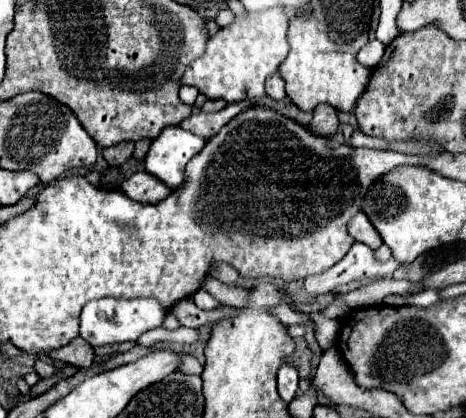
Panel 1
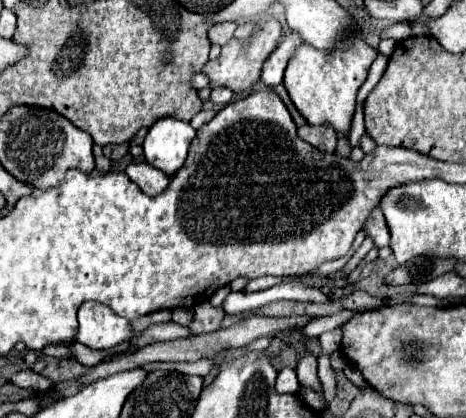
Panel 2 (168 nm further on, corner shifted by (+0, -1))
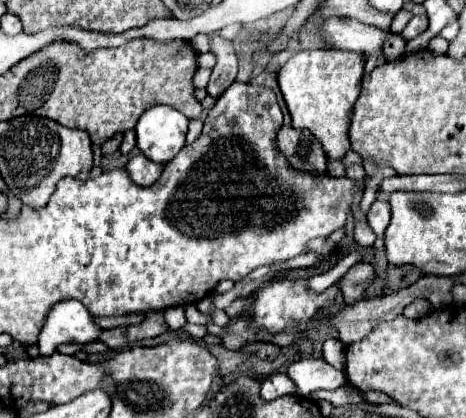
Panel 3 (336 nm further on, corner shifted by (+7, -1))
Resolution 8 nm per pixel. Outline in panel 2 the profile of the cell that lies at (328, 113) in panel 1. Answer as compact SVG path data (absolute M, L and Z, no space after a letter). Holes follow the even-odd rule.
M323 124L323 126L301 126L297 130L299 138L305 140L307 144L311 144L313 148L321 150L321 152L329 152L333 154L335 152L335 146L337 146L337 134L335 130L329 126L329 124Z

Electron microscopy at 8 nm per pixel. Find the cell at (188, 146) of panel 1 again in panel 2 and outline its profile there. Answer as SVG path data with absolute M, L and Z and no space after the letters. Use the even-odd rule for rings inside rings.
M161 118L157 120L143 142L145 158L151 166L163 170L167 176L173 176L185 162L195 130L189 122L179 118Z

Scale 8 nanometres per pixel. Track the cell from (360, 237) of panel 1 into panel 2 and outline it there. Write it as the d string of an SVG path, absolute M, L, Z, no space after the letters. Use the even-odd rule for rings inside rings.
M379 206L371 212L369 220L365 222L365 234L369 234L375 242L375 246L383 248L383 246L389 246L389 228L387 228L387 222L385 222L385 216L383 212L379 210Z

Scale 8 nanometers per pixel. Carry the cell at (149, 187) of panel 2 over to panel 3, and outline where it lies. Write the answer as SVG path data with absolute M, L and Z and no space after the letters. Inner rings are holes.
M138 154L126 164L126 172L130 180L138 186L152 186L162 174L162 164L156 164L148 160L144 154Z

